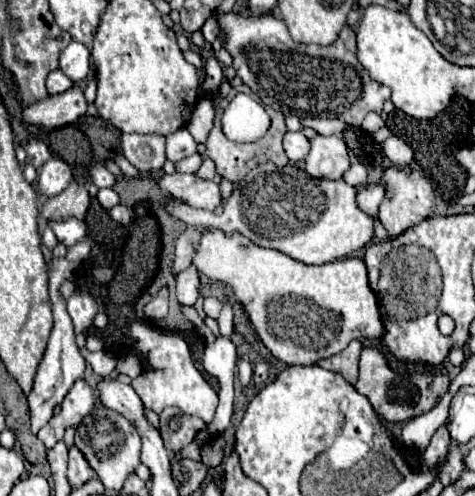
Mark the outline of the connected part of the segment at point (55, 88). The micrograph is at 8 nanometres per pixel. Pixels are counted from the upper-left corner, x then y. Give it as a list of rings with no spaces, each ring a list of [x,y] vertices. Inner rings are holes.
[[[54,70],[48,80],[46,80],[46,88],[50,94],[62,94],[66,92],[70,86],[74,86],[74,82],[62,72],[62,70]]]

